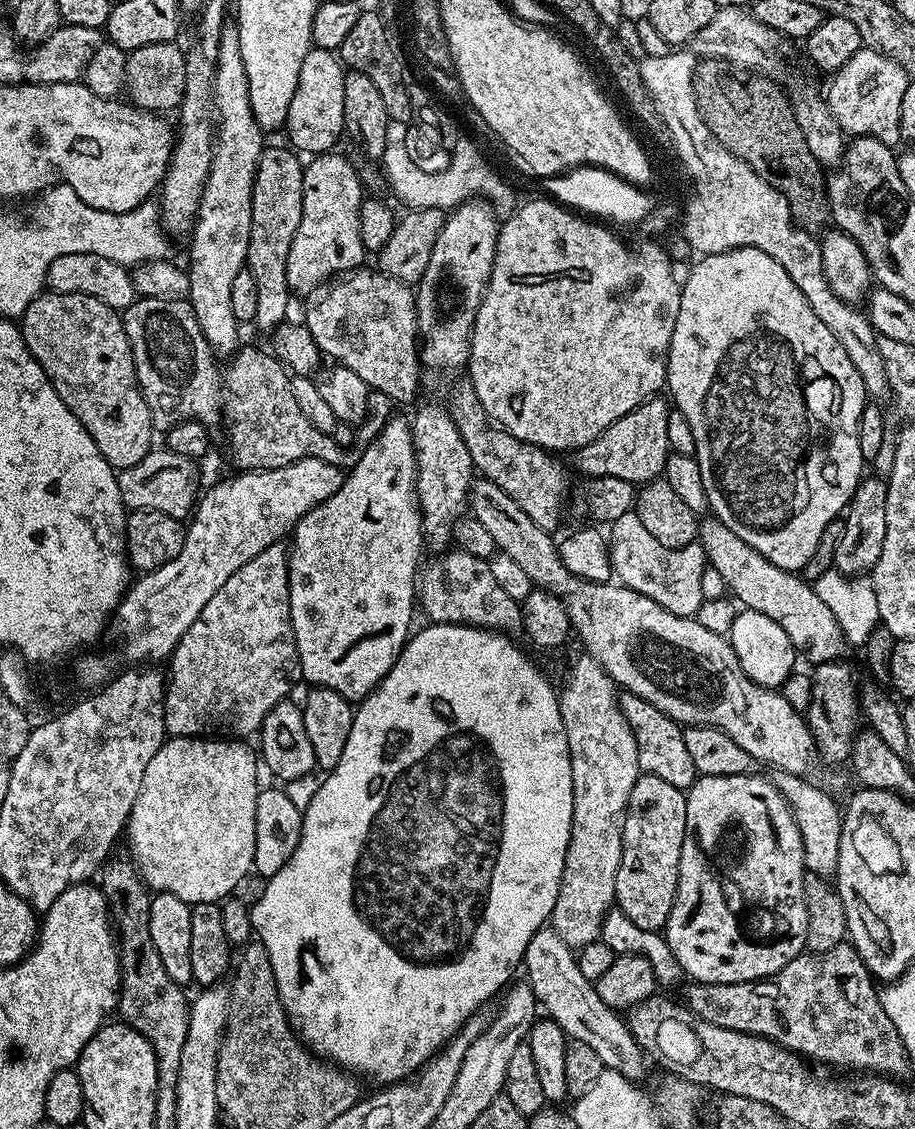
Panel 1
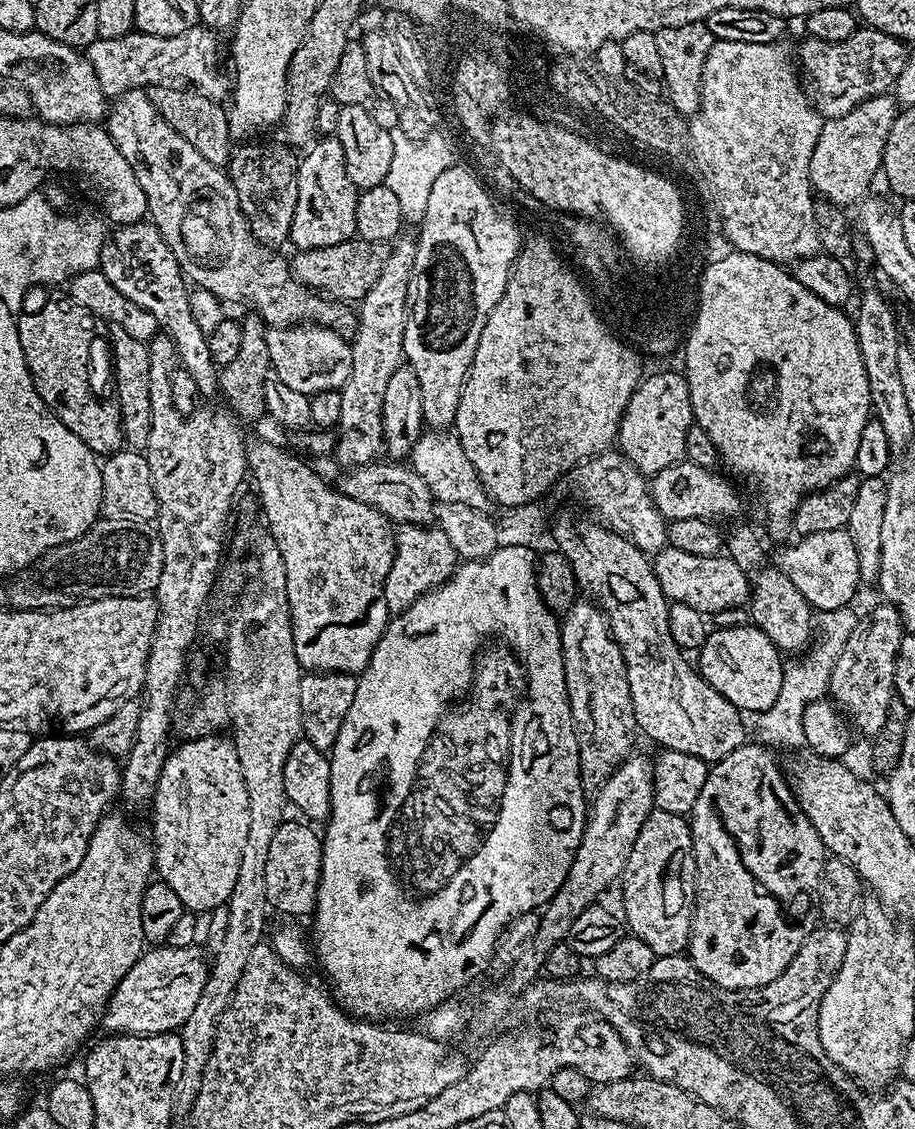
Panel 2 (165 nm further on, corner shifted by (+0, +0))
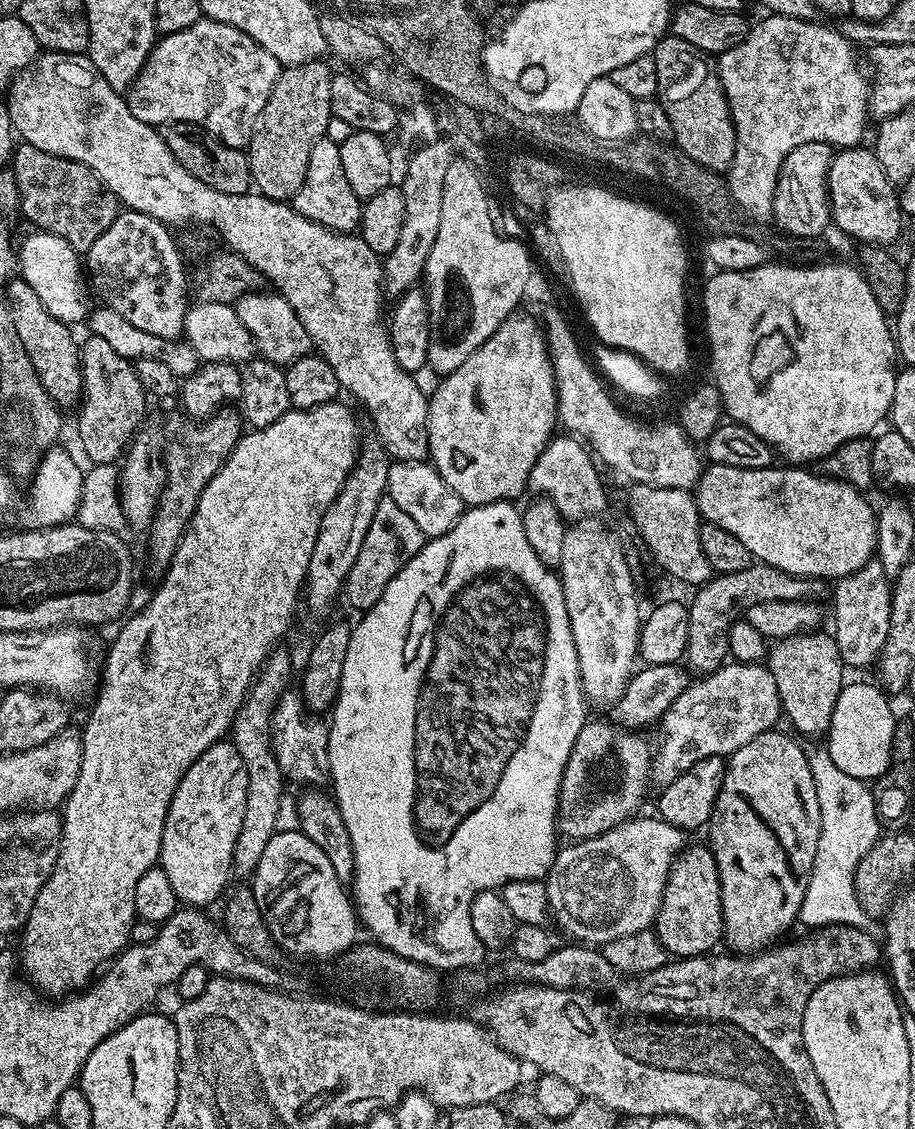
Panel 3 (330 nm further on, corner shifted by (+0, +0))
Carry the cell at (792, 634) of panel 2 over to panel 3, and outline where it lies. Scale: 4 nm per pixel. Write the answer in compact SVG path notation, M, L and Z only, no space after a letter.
M824 630L811 634L786 636L775 641L766 653L766 666L774 674L774 686L778 686L783 715L804 736L827 737L830 718L834 714L834 702L846 683L846 665L839 653L836 640Z

